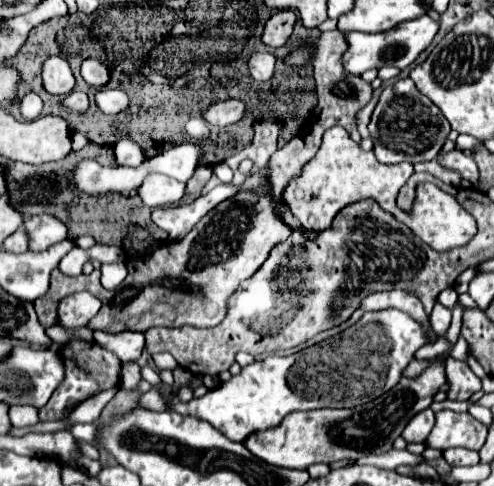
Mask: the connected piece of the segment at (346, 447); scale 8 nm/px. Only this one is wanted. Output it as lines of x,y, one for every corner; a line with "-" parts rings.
432,361
426,371
416,379
402,377
400,383
374,399
372,403
360,405
356,409
314,409
314,411
294,411
288,413
280,425
256,431
246,437
244,445
258,459
286,469
306,469
312,463
334,463
338,459
358,459
368,453
388,453
394,439
402,433
406,423
430,407
432,397
444,381
444,363

